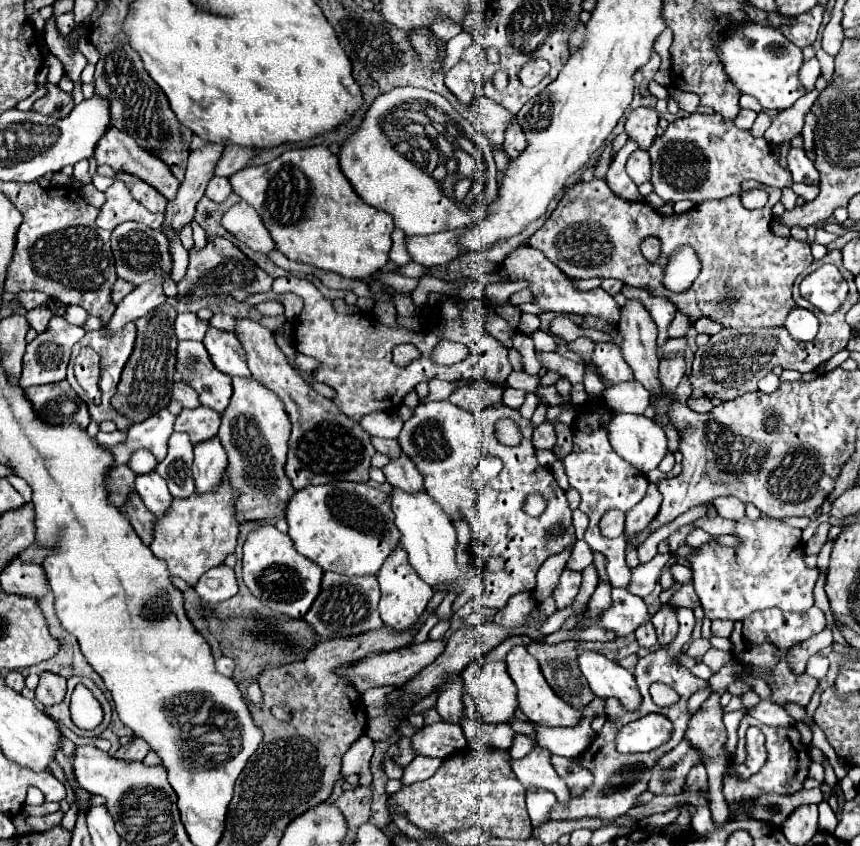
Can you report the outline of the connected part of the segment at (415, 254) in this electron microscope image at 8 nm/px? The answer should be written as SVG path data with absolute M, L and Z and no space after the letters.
M464 229L456 231L442 231L436 235L424 235L424 237L408 237L408 253L412 261L432 267L432 265L446 265L454 261L460 255L460 235L464 235Z

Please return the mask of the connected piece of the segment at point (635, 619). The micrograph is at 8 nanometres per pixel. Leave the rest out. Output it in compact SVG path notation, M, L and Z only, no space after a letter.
M612 588L611 596L612 607L606 609L600 615L600 621L594 625L612 629L616 635L628 635L634 633L636 627L652 619L646 603L640 597L630 595L626 589Z

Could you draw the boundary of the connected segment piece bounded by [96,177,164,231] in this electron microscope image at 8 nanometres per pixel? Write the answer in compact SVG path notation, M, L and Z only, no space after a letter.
M114 179L114 183L104 191L106 203L100 207L100 215L96 219L96 225L100 229L112 231L124 221L130 221L130 217L138 217L138 221L144 221L144 225L152 229L160 229L160 223L164 221L164 215L148 213L142 203L138 203L126 183L122 179Z

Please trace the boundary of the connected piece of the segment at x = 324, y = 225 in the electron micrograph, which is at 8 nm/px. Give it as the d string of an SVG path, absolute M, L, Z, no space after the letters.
M328 147L290 149L266 165L246 167L229 177L232 191L250 203L270 231L276 249L290 261L338 273L344 279L374 277L388 263L392 217L368 207L352 189Z

